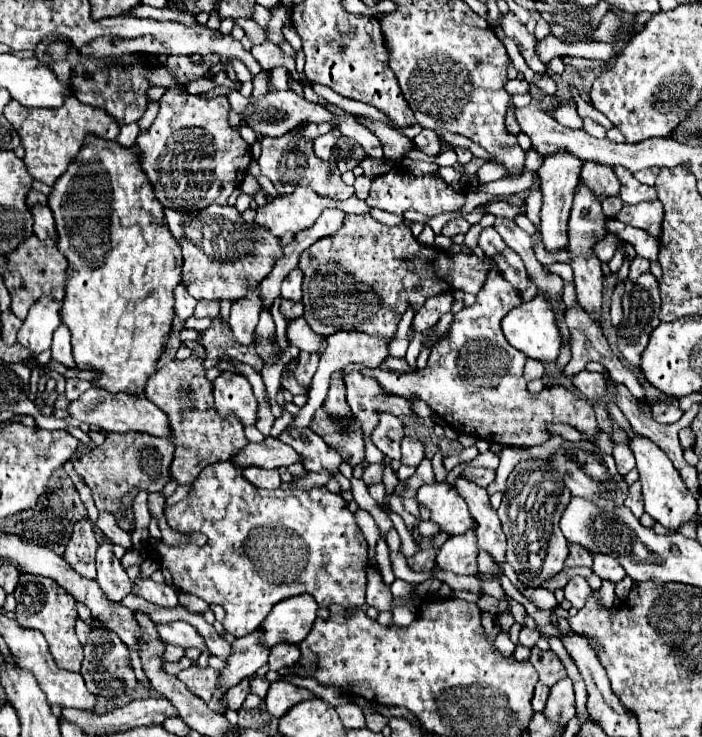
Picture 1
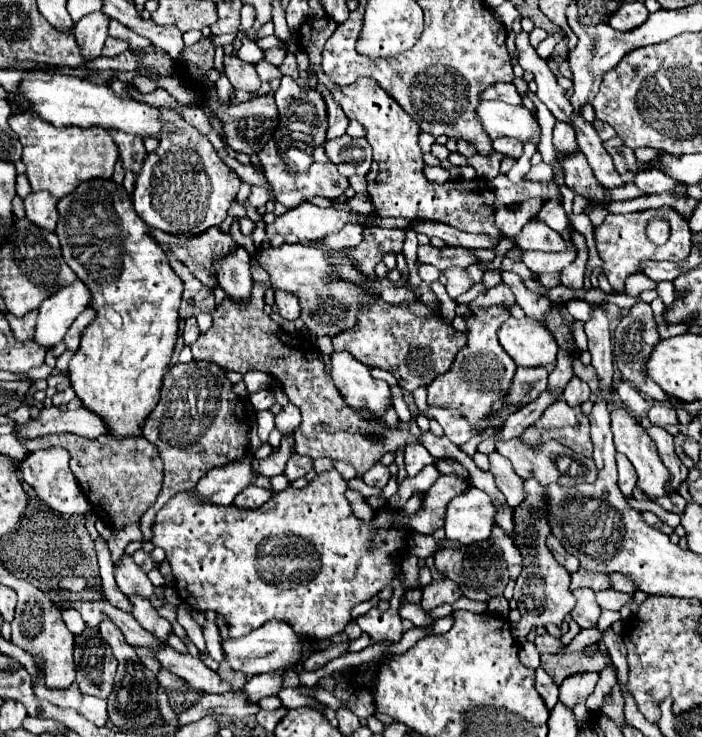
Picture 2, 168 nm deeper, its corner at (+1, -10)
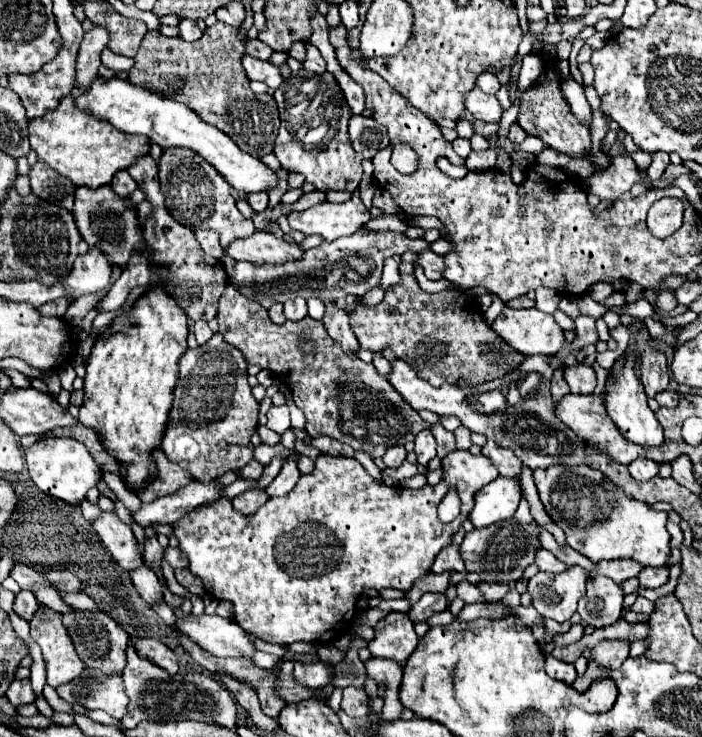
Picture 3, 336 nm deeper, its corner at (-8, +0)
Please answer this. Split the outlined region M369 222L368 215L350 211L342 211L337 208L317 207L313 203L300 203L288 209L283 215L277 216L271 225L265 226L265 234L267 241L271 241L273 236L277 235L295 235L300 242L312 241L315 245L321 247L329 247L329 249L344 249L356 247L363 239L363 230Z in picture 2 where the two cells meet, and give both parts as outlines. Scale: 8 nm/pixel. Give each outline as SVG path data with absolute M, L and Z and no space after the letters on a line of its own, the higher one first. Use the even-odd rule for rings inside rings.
M300 203L277 216L271 225L265 226L267 241L277 235L295 235L300 242L318 242L329 234L336 234L347 223L366 226L368 215L337 208L317 207L313 203Z
M347 223L336 234L329 234L323 240L314 242L315 245L321 247L329 247L329 249L344 249L349 247L356 247L363 239L364 226Z

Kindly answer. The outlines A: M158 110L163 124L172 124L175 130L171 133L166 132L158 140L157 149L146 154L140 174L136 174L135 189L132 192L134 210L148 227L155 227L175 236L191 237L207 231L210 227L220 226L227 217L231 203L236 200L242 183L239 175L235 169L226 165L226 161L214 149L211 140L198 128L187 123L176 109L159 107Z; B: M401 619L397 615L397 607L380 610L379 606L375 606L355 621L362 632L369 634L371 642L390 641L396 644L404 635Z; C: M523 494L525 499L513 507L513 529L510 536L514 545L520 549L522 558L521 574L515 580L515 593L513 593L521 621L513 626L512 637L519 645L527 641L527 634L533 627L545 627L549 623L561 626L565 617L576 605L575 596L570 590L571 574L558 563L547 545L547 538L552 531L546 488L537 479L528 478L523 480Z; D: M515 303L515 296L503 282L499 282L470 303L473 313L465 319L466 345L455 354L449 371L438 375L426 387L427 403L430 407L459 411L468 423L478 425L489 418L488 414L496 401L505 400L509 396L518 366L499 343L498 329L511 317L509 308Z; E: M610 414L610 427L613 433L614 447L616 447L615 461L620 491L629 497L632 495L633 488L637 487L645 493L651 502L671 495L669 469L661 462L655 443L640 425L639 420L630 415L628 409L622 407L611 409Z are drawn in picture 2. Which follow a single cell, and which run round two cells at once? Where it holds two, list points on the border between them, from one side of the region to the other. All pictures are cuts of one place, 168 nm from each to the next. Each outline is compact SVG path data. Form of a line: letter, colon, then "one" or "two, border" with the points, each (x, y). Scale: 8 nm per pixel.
A: one
B: one
C: one
D: two, border (508, 308), (498, 303), (475, 307), (473, 310)
E: two, border (616, 452), (621, 452), (631, 463), (636, 475), (636, 486)

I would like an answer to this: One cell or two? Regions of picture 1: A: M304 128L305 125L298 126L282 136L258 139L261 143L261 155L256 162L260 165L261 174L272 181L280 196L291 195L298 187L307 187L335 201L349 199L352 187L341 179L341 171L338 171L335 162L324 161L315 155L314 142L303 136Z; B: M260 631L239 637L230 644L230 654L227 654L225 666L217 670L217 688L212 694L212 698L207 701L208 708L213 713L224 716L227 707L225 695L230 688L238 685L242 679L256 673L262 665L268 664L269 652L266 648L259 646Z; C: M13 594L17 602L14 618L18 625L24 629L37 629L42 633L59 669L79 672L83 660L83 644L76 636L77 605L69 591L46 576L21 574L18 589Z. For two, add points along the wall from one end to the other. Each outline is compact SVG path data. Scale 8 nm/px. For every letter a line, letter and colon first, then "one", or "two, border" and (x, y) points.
A: one
B: one
C: one

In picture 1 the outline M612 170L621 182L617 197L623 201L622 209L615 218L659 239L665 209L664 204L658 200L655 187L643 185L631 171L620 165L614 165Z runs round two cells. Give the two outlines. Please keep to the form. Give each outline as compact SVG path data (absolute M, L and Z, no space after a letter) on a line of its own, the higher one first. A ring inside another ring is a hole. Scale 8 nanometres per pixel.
M614 165L612 170L621 182L617 197L623 203L636 205L637 203L643 203L643 201L658 200L655 187L640 183L628 169L622 168L620 165Z
M660 200L643 201L636 205L623 203L622 209L618 211L615 218L626 225L643 229L648 235L659 239L664 212L664 204Z

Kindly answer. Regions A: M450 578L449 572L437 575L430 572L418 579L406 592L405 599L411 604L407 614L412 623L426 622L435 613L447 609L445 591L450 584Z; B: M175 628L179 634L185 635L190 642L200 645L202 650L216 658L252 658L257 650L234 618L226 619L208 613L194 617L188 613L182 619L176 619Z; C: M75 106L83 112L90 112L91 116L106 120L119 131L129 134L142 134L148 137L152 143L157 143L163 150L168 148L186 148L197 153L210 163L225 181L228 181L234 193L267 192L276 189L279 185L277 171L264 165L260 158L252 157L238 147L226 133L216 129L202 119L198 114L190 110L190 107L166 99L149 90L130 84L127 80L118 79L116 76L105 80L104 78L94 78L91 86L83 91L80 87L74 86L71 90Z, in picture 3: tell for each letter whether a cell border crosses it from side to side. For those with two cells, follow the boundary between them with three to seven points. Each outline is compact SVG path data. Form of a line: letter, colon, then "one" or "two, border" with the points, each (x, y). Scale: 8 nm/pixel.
A: two, border (444, 593), (426, 592), (411, 604)
B: one
C: one

